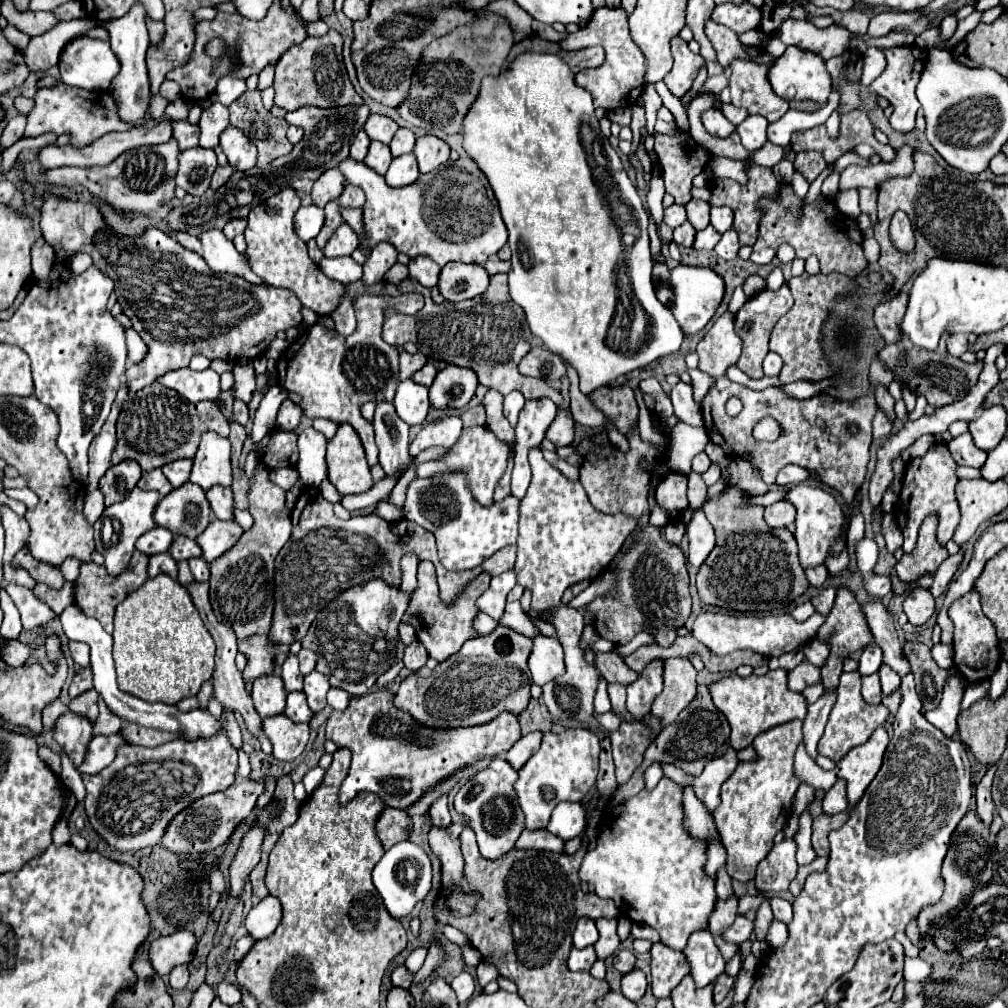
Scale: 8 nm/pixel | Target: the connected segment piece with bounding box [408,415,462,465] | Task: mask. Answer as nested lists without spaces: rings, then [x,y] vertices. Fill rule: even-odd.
[[[450,415],[450,417],[438,419],[438,421],[426,423],[422,427],[422,431],[416,435],[416,439],[410,443],[408,464],[412,463],[412,460],[420,451],[424,451],[428,447],[442,445],[442,447],[450,449],[452,443],[456,443],[456,439],[460,437],[460,433],[462,433],[462,419],[456,417],[456,415]]]

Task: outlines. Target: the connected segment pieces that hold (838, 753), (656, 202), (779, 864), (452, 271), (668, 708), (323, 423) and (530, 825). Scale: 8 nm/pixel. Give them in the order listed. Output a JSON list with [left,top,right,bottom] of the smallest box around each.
[[818,671,888,763],[646,175,670,245],[756,839,796,895],[438,263,488,301],[652,657,696,725],[314,419,338,439],[514,727,598,829]]

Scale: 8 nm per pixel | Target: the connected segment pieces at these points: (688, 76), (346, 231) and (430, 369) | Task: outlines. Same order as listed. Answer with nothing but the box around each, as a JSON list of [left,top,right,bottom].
[[664,37,704,97],[324,223,358,257],[412,363,436,387]]

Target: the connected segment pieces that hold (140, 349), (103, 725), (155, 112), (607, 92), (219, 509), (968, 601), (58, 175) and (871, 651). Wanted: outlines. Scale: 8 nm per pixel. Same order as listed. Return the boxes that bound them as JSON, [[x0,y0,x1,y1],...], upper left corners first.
[[126,329,146,363],[92,697,122,737],[148,95,168,119],[560,7,644,109],[206,487,234,519],[948,591,1000,683],[46,139,180,213],[858,643,882,675]]

